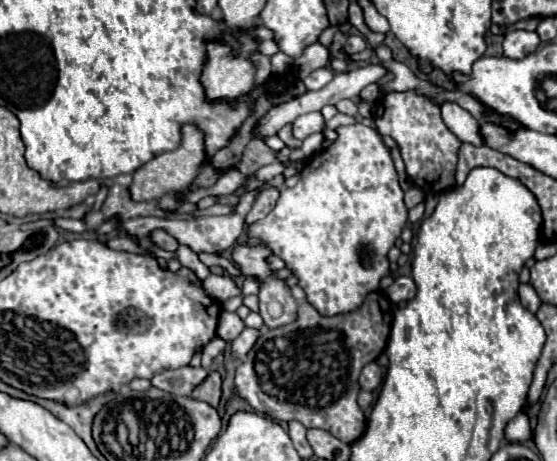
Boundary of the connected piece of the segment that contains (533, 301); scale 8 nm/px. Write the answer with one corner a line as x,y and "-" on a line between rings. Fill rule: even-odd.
529,284
519,286
519,298
521,298
521,304
531,312
537,312
541,306
541,298
537,296
537,292

